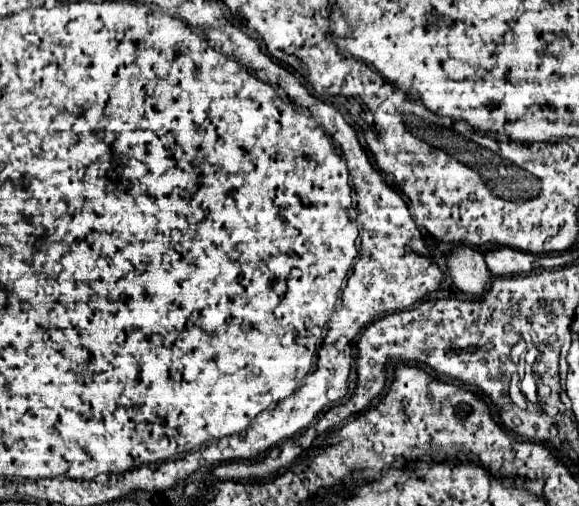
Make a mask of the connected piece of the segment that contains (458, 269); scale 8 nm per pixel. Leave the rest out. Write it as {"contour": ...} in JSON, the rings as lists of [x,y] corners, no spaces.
{"contour":[[[454,247],[448,257],[448,267],[454,285],[462,293],[470,297],[484,295],[492,273],[488,271],[482,251],[472,247]]]}

